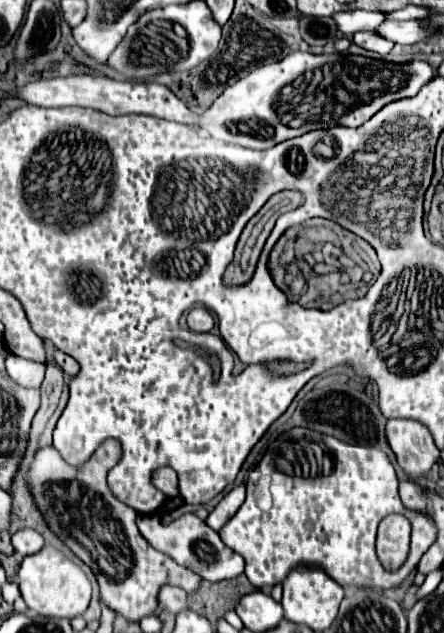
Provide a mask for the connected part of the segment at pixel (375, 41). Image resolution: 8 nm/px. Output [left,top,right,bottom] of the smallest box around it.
[354,30,394,56]

